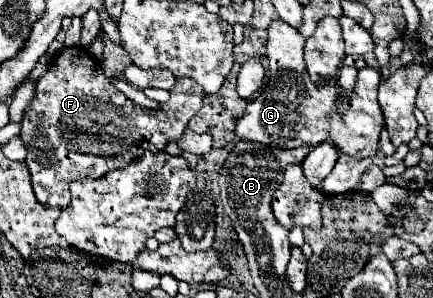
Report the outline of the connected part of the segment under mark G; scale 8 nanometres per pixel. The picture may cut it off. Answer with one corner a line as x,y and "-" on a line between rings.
282,18
272,20
268,26
268,60
270,60
270,80
268,86
260,92
258,98
254,98
252,102
248,102
244,116
240,118
240,122
236,124
236,136
242,140
250,140
250,142
260,142
266,146
276,146
276,148
298,148
298,146
316,146
324,140
332,140
340,154
348,154
354,158
364,158
364,156
374,156
378,152
378,140
380,140
380,132
384,128
384,116
382,116
382,108
378,104
378,84
381,82
381,74
378,70
366,66
358,72
358,82
356,82
356,90
350,98
350,102
344,102
340,98
340,88
336,82
332,82
332,86
316,86
306,72
304,66
304,56
302,56
302,44
304,38
300,38
300,32
296,28
292,28
288,22
284,22

